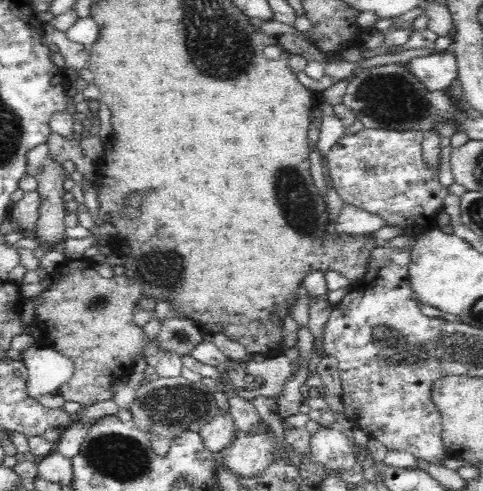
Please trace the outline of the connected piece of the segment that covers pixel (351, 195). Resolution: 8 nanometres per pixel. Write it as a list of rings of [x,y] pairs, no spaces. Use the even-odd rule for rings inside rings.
[[[365,127],[354,134],[343,134],[327,154],[329,172],[334,190],[344,203],[384,219],[386,226],[413,227],[422,232],[438,227],[436,216],[443,211],[444,199],[449,194],[439,182],[438,167],[428,167],[421,149],[425,135],[421,131],[394,131]]]

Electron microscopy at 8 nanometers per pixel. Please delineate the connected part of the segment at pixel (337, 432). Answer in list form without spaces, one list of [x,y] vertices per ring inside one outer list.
[[[322,425],[317,432],[311,434],[309,443],[313,460],[317,460],[318,464],[330,472],[349,470],[356,463],[348,439],[339,427]]]

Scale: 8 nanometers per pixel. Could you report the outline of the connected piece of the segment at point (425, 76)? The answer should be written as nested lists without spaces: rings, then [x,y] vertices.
[[[450,52],[418,56],[405,64],[430,91],[446,91],[458,79],[455,55]]]

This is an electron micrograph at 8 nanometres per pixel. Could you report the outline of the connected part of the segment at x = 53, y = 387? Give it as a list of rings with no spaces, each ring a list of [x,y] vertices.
[[[32,345],[22,352],[21,360],[28,373],[25,394],[34,401],[56,393],[60,385],[70,380],[75,369],[68,357],[50,347]]]

